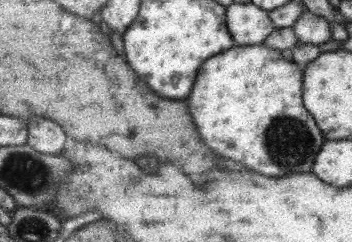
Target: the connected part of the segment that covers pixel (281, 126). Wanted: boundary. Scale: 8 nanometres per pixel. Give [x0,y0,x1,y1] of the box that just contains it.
[184,45,325,177]

